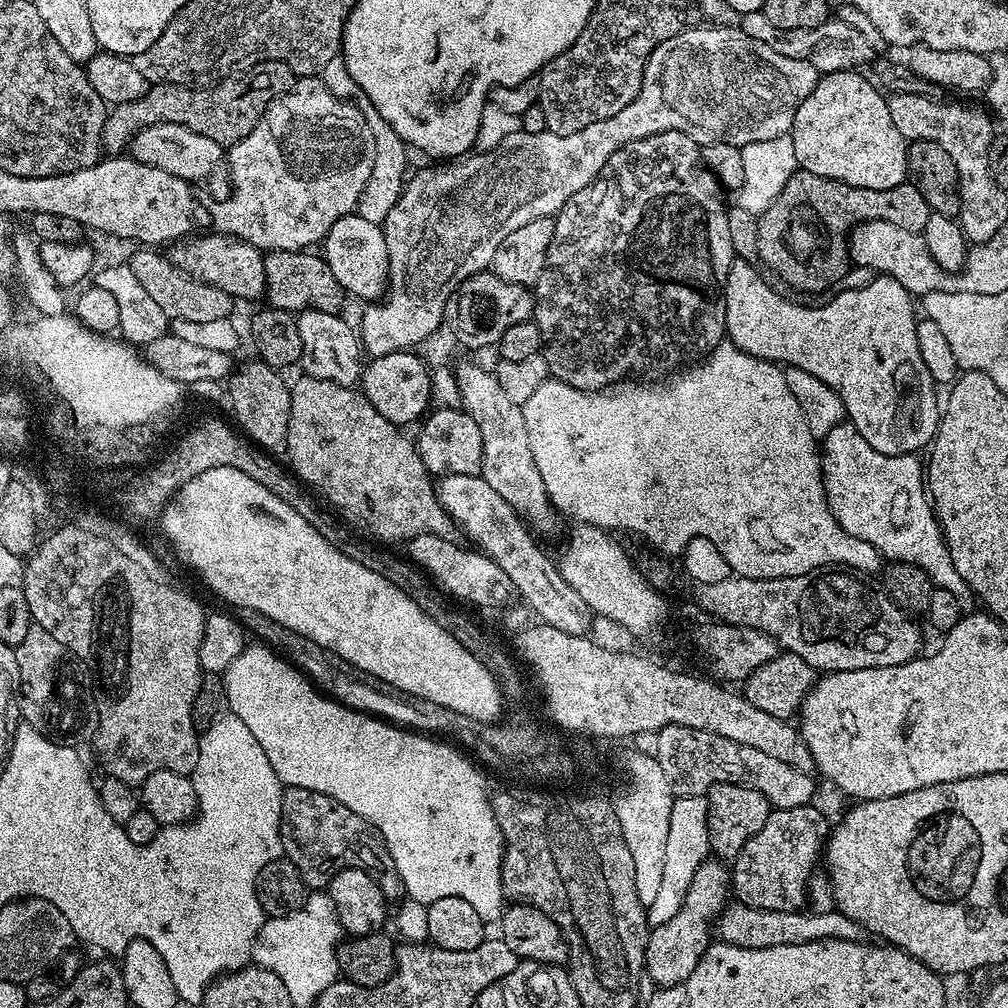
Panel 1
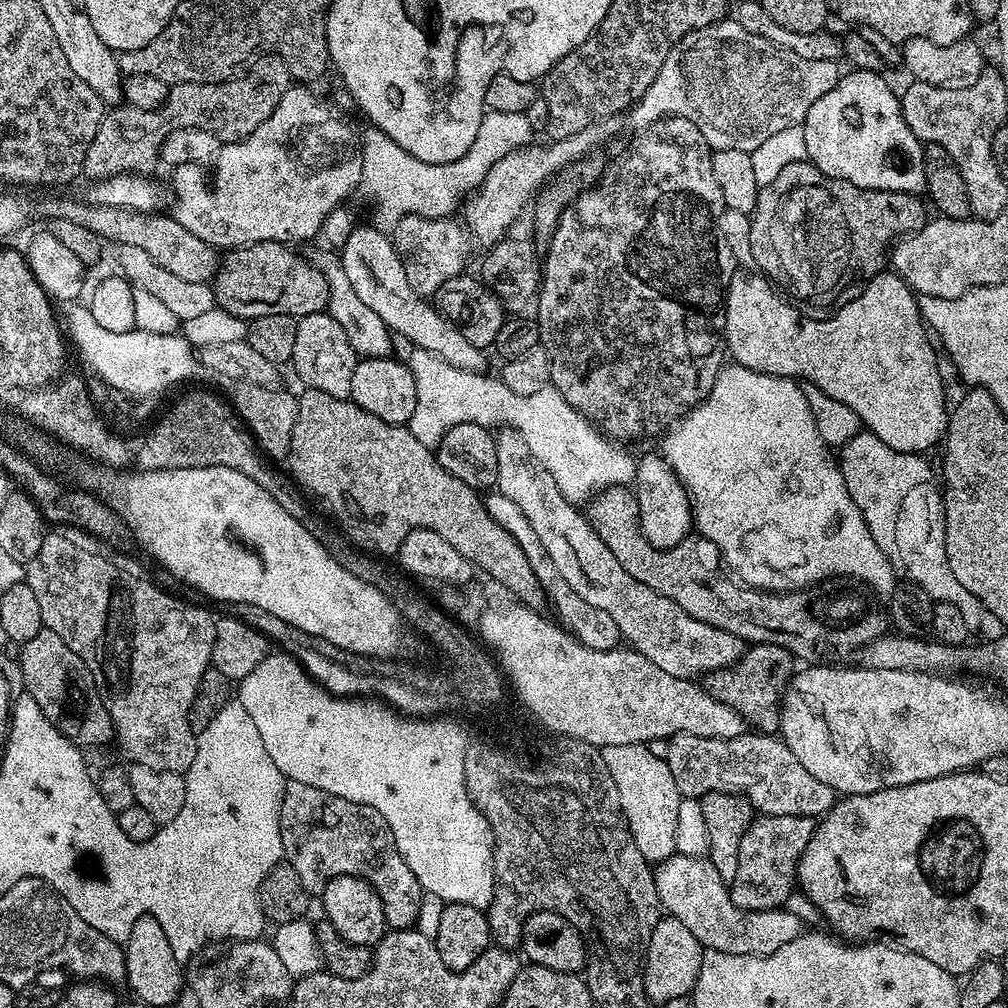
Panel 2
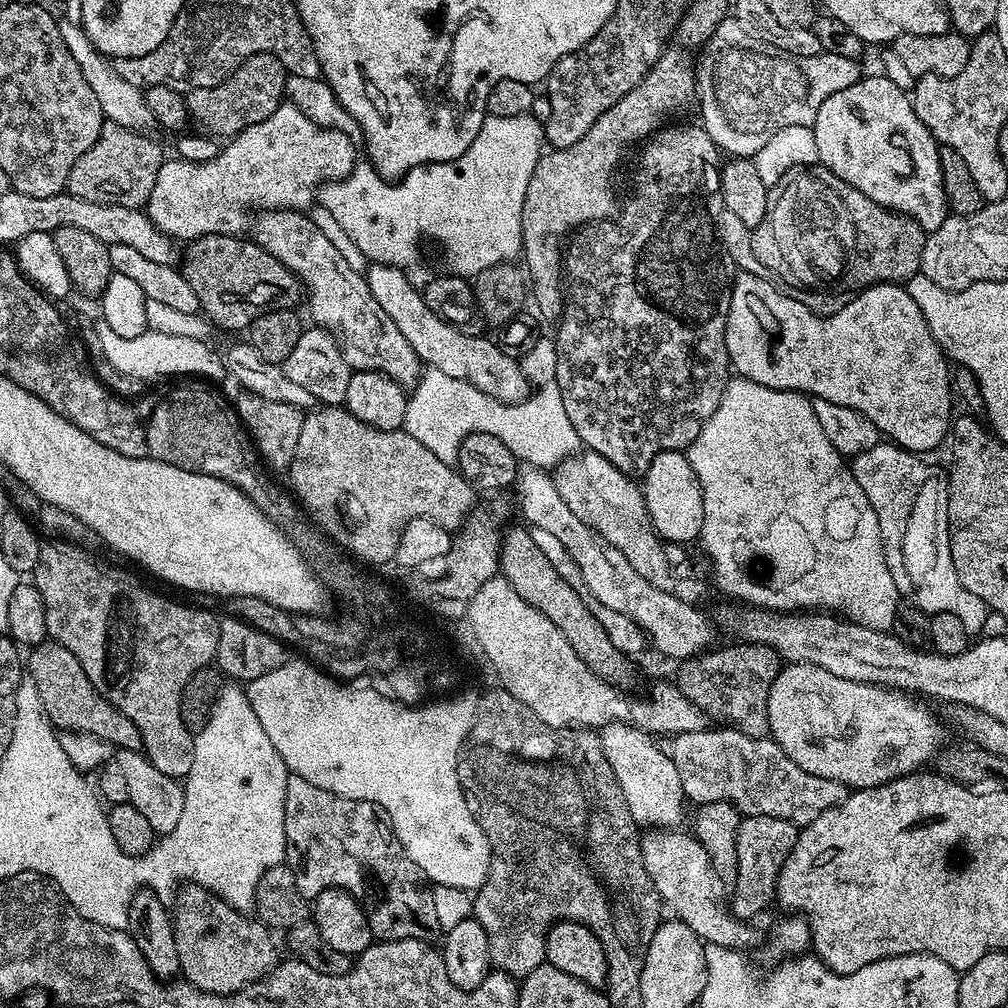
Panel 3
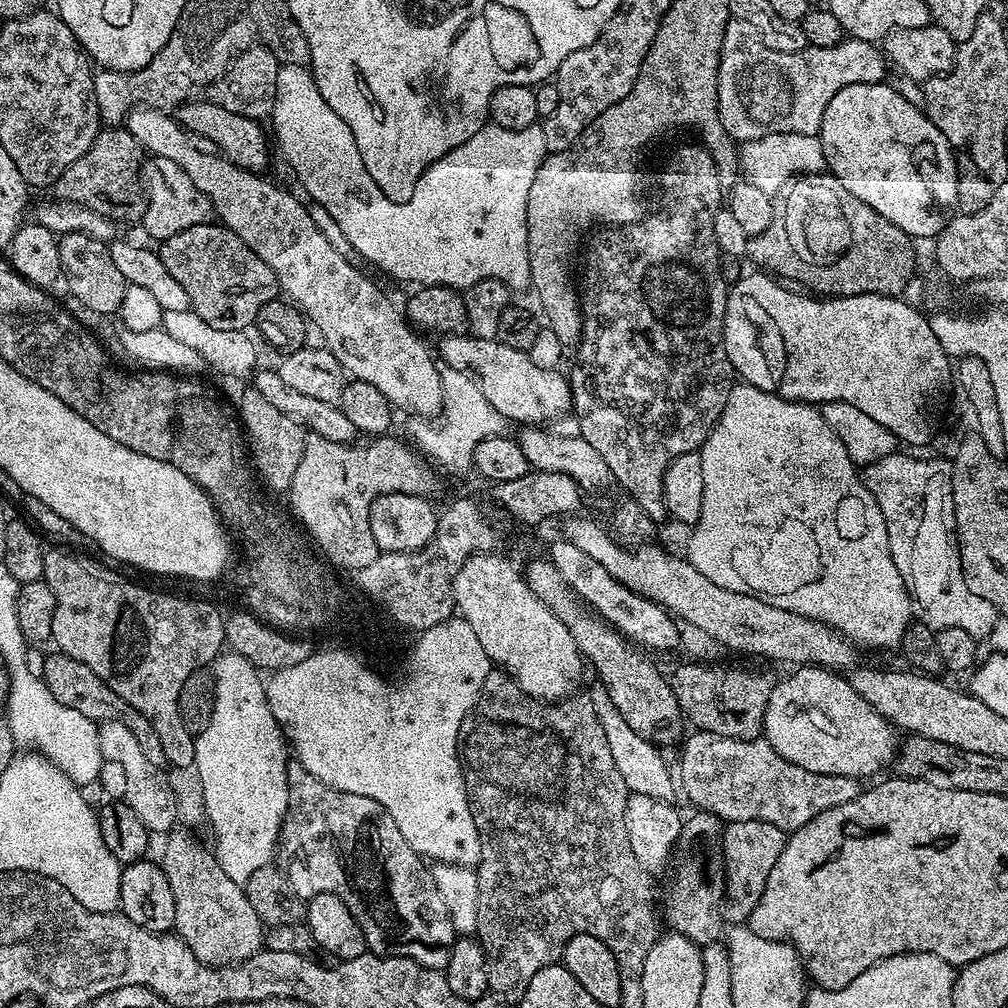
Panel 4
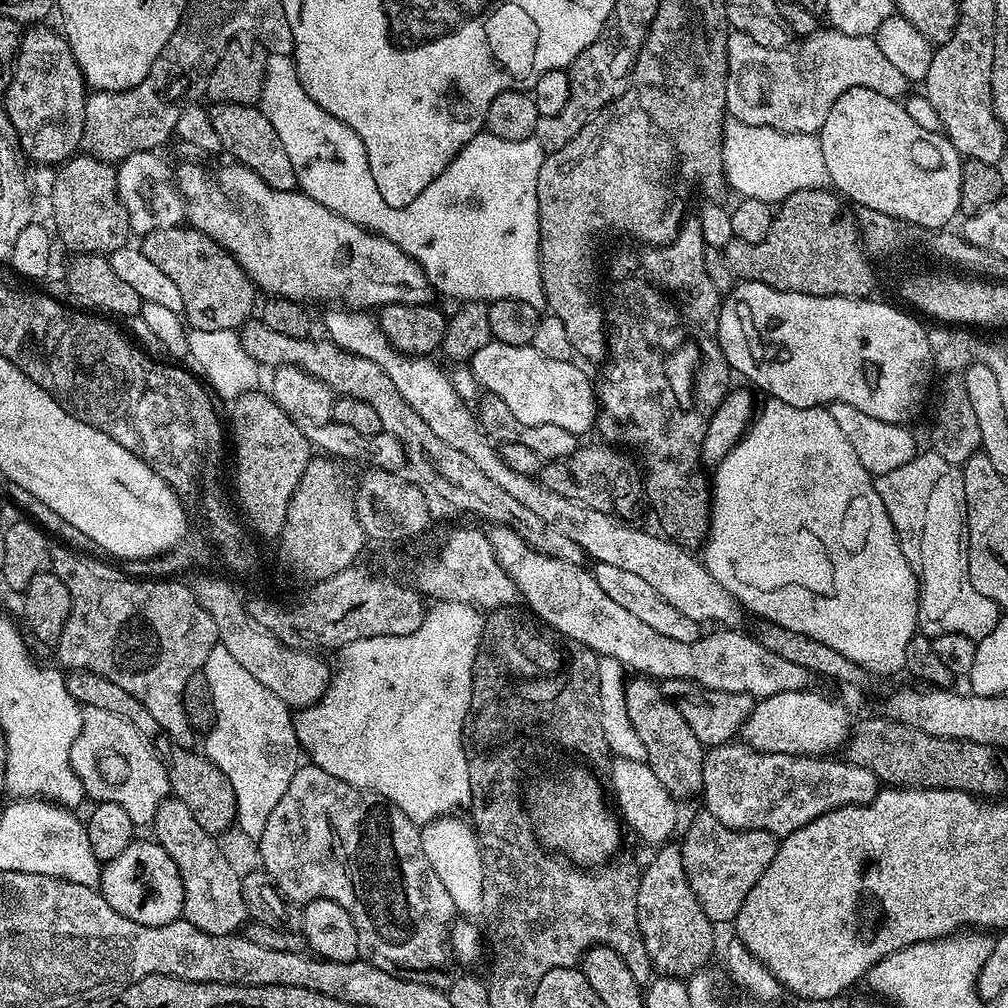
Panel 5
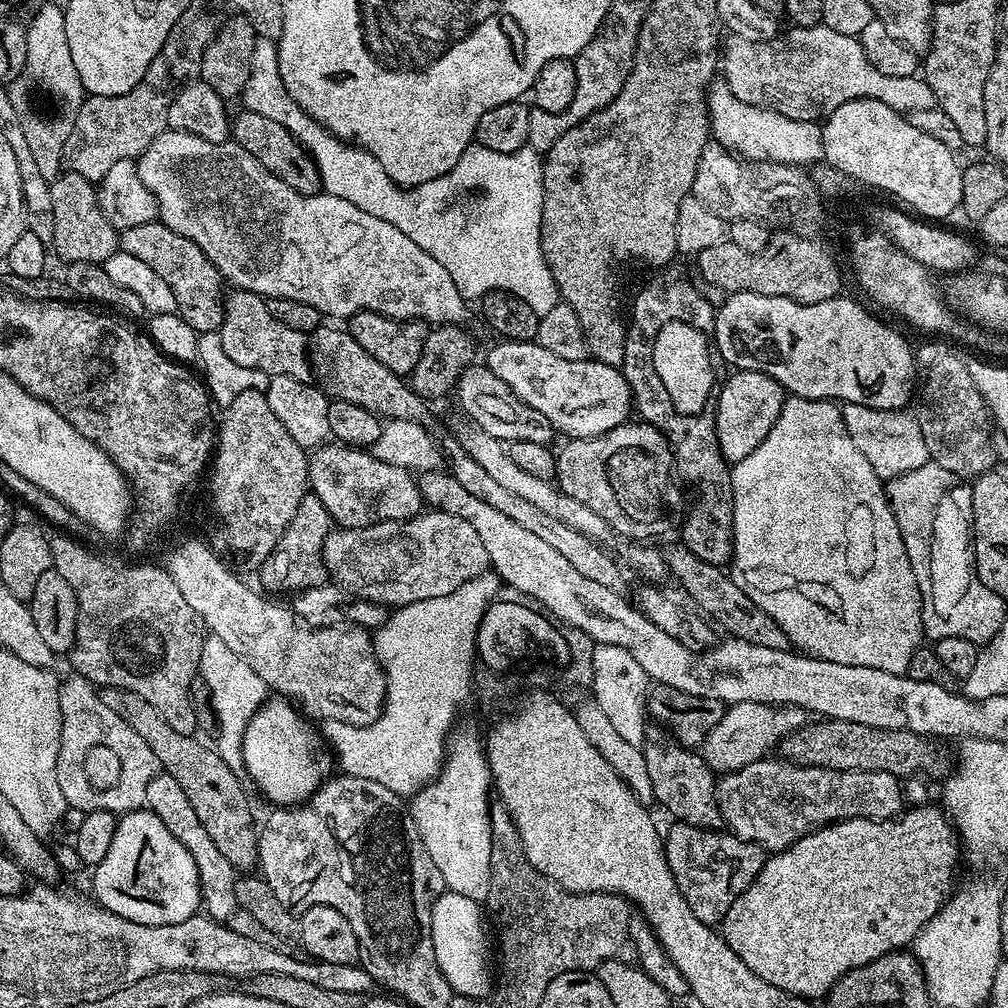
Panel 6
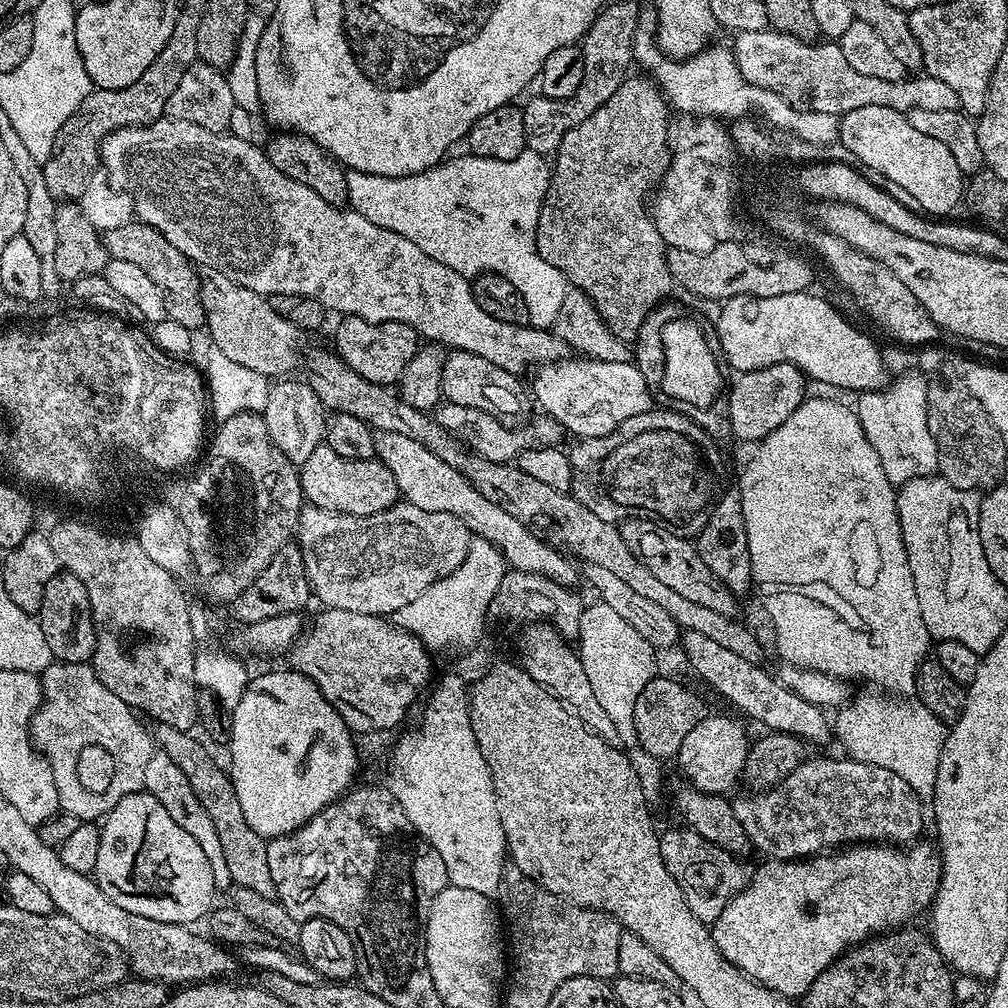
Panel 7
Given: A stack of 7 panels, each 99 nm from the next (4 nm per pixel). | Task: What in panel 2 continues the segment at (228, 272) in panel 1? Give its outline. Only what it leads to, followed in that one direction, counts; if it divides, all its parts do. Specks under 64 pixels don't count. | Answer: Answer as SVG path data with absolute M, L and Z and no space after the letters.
M44 200L37 206L36 212L44 216L45 221L66 218L66 222L78 222L78 226L86 226L86 230L94 230L101 241L112 243L112 246L139 246L146 250L162 270L170 270L170 274L178 274L186 282L209 283L215 277L218 267L218 252L212 245L202 242L202 238L190 234L186 226L178 226L171 214L155 212L135 212L118 206L102 206L76 200Z

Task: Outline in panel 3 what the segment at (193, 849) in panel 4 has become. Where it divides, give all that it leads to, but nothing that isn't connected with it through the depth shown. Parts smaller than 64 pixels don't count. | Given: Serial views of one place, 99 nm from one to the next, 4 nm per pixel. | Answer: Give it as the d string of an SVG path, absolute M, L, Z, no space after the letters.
M185 883L175 900L174 942L178 946L180 972L188 983L215 996L234 996L272 971L278 960L276 944L268 925L259 918L239 912L197 884Z

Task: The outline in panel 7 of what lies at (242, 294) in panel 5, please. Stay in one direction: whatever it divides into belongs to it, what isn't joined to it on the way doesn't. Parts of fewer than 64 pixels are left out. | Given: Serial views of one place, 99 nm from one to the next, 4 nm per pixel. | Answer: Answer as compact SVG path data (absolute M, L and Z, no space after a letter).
M133 222L103 233L103 238L111 259L131 262L134 266L138 266L154 281L154 286L158 286L158 290L162 290L168 319L193 330L205 327L197 269L192 261L187 260L177 248L170 246L170 242L166 242L166 238L162 238L162 234L158 230L154 230L154 226Z

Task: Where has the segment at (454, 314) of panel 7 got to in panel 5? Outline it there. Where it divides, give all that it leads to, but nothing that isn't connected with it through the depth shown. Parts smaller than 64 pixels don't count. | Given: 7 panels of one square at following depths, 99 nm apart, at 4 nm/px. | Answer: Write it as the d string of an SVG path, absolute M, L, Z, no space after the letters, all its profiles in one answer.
M227 163L217 172L211 172L204 164L177 167L174 172L176 187L184 196L187 223L225 248L261 293L301 302L336 300L332 302L343 302L356 310L379 310L385 304L426 304L433 299L434 289L424 269L394 242L350 222L299 190L279 192L262 182L262 178L244 164Z

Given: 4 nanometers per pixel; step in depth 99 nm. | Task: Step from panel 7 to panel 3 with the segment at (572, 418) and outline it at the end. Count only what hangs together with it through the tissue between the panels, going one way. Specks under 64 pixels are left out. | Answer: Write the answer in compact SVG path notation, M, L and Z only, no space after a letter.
M372 264L366 272L370 294L374 294L378 306L386 310L386 315L398 326L398 331L406 337L406 342L414 346L421 365L442 370L450 378L470 382L482 394L498 398L503 404L516 404L530 395L528 379L522 374L519 363L500 349L495 339L487 340L487 335L472 336L468 332L447 324L430 306L426 306L423 295L408 281L409 273L393 264Z

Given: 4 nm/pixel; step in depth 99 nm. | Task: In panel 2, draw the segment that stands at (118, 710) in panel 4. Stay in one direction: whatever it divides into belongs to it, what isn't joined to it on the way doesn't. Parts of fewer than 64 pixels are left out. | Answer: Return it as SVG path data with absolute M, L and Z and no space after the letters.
M43 628L34 634L34 638L30 638L30 642L19 645L19 655L23 691L33 696L42 714L67 740L84 750L113 743L112 719L92 683L86 662L82 662L82 658L78 658L78 654L74 654L62 638L58 638L58 634Z

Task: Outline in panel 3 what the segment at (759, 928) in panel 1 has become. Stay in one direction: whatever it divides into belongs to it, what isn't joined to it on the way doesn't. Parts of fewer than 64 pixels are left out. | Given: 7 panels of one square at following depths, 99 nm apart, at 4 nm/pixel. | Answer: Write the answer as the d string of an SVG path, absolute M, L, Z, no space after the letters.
M648 830L640 838L646 874L650 874L650 882L654 882L663 907L667 911L669 908L675 919L690 926L705 944L744 950L747 944L758 943L760 936L752 929L753 925L734 916L726 903L726 886L714 870L710 854L696 841L695 835L687 836L680 831Z

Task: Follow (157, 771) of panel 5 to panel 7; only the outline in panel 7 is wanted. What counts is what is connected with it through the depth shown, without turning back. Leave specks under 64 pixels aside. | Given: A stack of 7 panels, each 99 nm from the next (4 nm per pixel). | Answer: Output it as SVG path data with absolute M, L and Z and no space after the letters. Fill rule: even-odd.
M54 662L54 663L53 663L53 664L52 664L52 665L50 665L50 666L49 666L49 667L48 667L48 669L47 669L47 670L46 670L46 671L44 671L44 673L43 673L43 674L42 674L42 683L43 683L43 685L44 685L44 698L43 698L43 700L41 700L41 701L40 701L40 708L39 708L39 710L37 710L37 711L36 711L36 713L34 713L34 714L33 714L33 716L32 716L32 726L31 726L31 729L30 729L30 731L31 731L31 734L32 734L32 744L33 744L33 746L34 746L34 747L36 747L36 751L37 751L37 752L39 752L39 753L40 753L40 755L41 755L41 756L44 756L44 757L46 757L46 758L47 758L47 760L48 760L48 765L50 765L50 766L51 766L51 767L52 767L52 773L53 773L53 774L54 774L54 786L58 786L58 802L59 802L59 803L60 803L60 812L61 812L61 813L68 813L68 814L70 814L70 815L76 815L76 816L77 816L77 817L78 817L78 818L79 818L79 820L80 820L80 821L82 821L82 822L96 822L96 821L99 821L99 820L100 820L100 819L101 819L101 818L103 818L103 817L105 817L105 816L107 816L107 815L108 815L108 812L109 812L109 811L110 811L110 810L114 810L114 806L118 806L118 802L122 802L122 798L126 798L126 794L134 794L134 793L135 793L135 792L142 792L142 791L144 791L144 779L145 779L145 778L146 778L146 762L150 762L150 758L151 758L151 757L152 757L152 753L153 753L153 751L154 751L154 741L153 741L153 739L152 739L152 737L151 737L151 735L150 735L150 732L149 732L149 729L148 729L148 728L147 728L147 727L146 727L146 728L145 728L145 729L144 729L144 728L143 728L143 726L142 726L142 725L140 725L140 720L141 720L141 717L140 717L140 716L139 716L139 715L137 715L137 713L136 713L136 712L135 712L135 711L134 711L134 710L133 710L133 708L131 708L131 707L130 707L130 706L129 706L129 705L128 705L128 704L127 704L127 703L126 703L126 702L122 702L122 698L118 698L118 694L114 694L114 690L106 690L106 686L102 686L102 682L101 682L101 681L100 681L100 680L99 680L99 678L97 678L97 677L96 677L96 672L95 672L95 670L93 670L93 668L92 668L92 666L91 666L91 663L88 663L88 662L85 662L85 663L83 663L83 664L65 664L65 663L63 663L63 662ZM102 750L108 750L108 754L112 754L112 756L114 756L114 766L116 766L116 778L114 778L114 780L110 780L110 786L104 786L104 780L102 780L102 776L100 776L100 774L102 774L102 772L96 772L96 770L100 770L100 766L96 766L96 764L98 764L98 762L102 762Z

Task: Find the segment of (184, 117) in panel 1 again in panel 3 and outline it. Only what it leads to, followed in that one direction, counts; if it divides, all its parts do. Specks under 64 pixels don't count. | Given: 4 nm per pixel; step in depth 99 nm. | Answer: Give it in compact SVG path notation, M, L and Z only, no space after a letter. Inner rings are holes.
M270 54L251 56L218 86L194 88L187 93L188 115L201 124L205 133L216 138L231 138L251 124L270 118L286 100L289 74ZM106 122L94 146L90 146L90 150L86 150L86 154L74 162L67 195L86 198L90 202L143 209L150 198L150 190L154 190L154 178L166 159L163 146L146 133Z

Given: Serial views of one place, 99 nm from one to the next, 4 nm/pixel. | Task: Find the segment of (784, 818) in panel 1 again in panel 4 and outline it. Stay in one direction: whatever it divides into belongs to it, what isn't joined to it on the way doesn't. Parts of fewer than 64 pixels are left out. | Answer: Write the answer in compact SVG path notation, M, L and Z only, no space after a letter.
M728 822L724 826L724 915L729 925L743 925L754 914L770 870L782 854L786 834L770 822Z

